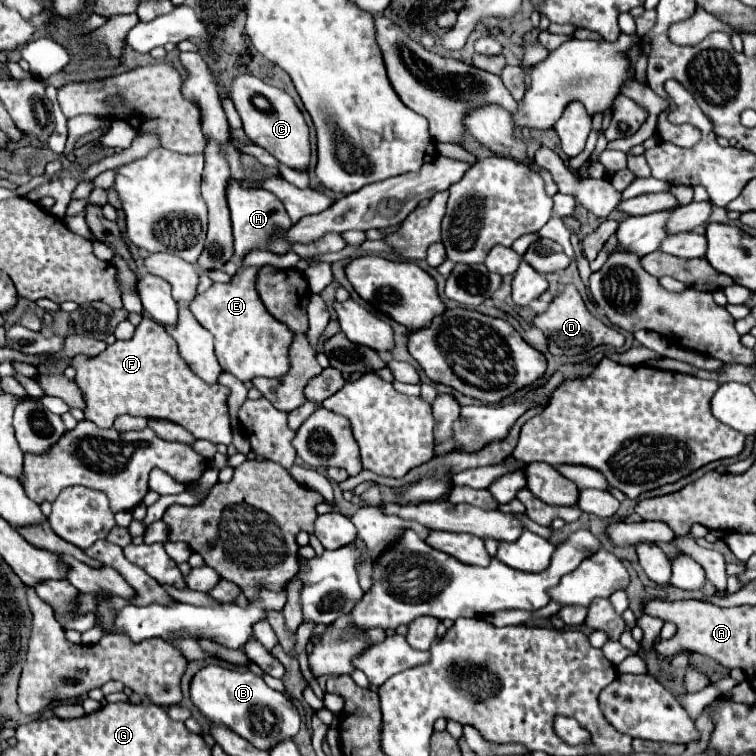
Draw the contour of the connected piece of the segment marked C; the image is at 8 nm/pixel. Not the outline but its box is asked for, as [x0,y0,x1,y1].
[228,74,310,170]

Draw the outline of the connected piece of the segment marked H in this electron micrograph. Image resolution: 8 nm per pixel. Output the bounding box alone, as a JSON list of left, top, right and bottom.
[226,180,292,260]

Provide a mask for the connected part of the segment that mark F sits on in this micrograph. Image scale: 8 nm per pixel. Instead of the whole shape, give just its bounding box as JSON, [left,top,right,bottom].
[76,316,232,444]

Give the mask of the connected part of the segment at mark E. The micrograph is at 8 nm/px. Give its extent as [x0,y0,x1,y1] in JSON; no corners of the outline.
[190,266,294,382]

